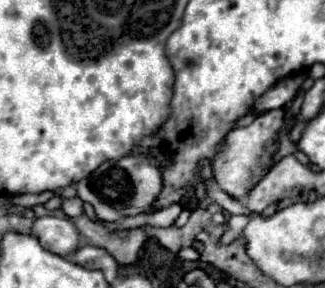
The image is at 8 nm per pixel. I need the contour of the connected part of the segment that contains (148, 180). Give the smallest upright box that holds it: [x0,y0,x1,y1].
[78,154,160,222]

